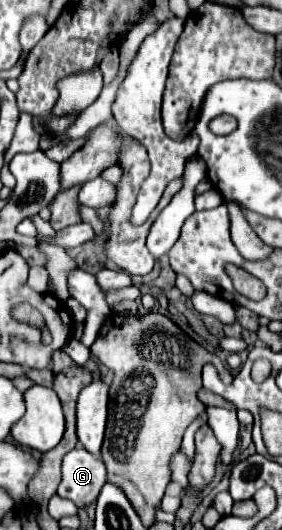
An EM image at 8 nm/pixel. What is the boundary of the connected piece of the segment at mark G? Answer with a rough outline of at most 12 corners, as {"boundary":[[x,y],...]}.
{"boundary":[[84,447],[64,455],[58,495],[78,509],[92,505],[106,467]]}

